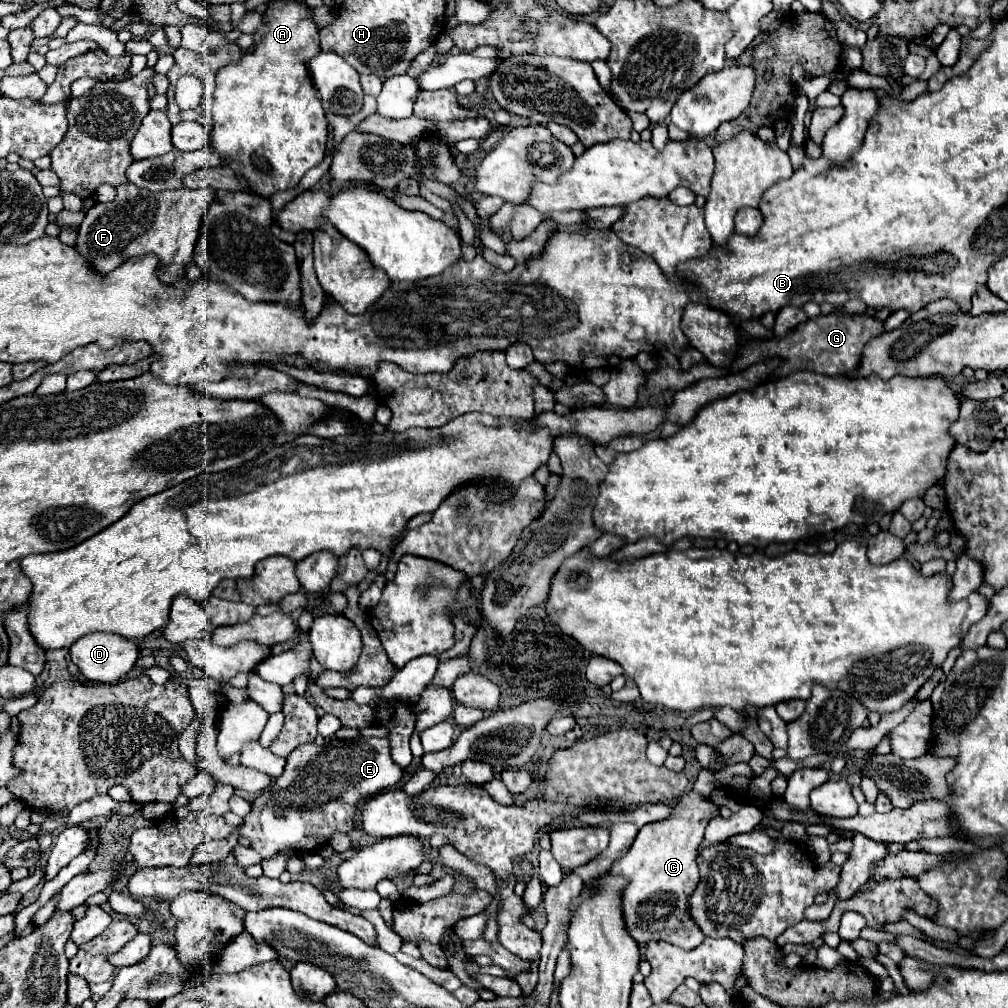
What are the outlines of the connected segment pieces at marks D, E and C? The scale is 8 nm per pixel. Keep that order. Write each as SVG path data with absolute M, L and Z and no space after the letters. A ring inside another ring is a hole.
M88 634L70 646L70 658L92 682L116 682L138 658L134 642L116 634Z
M382 738L360 740L326 740L324 746L304 744L288 756L284 774L274 780L274 786L266 788L252 802L250 814L244 816L244 824L236 828L224 840L202 842L190 866L222 864L234 850L240 838L250 840L250 846L262 856L272 858L278 852L316 852L330 844L334 832L350 832L356 828L360 814L360 802L364 804L372 796L378 796L386 788L392 788L402 778L402 770L390 758L390 744Z
M686 792L678 802L676 812L668 820L642 826L630 850L608 870L614 876L628 878L628 886L622 892L622 912L626 930L638 944L664 940L678 948L692 950L704 942L702 930L690 916L688 898L700 882L696 862L698 848L704 840L704 828L714 816L718 816L716 804L696 792Z

